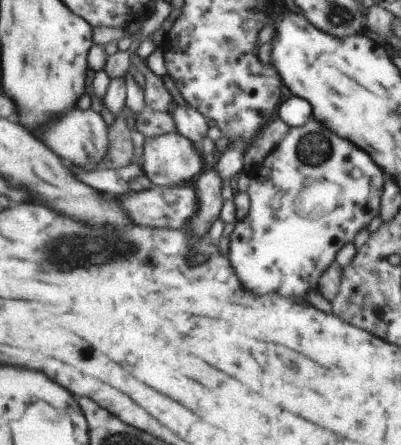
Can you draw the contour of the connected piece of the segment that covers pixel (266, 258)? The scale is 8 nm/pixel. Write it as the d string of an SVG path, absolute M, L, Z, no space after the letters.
M314 118L304 126L292 127L284 142L266 158L247 188L252 200L250 216L236 222L229 236L228 256L248 290L307 301L311 291L320 292L320 278L339 259L338 252L352 244L358 230L368 227L382 207L384 172L358 146Z

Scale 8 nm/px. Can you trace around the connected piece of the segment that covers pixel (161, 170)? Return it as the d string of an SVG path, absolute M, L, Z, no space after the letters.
M180 132L165 134L157 137L147 137L144 145L144 170L154 184L162 187L176 186L176 184L192 183L196 176L206 170L205 155L197 145Z

